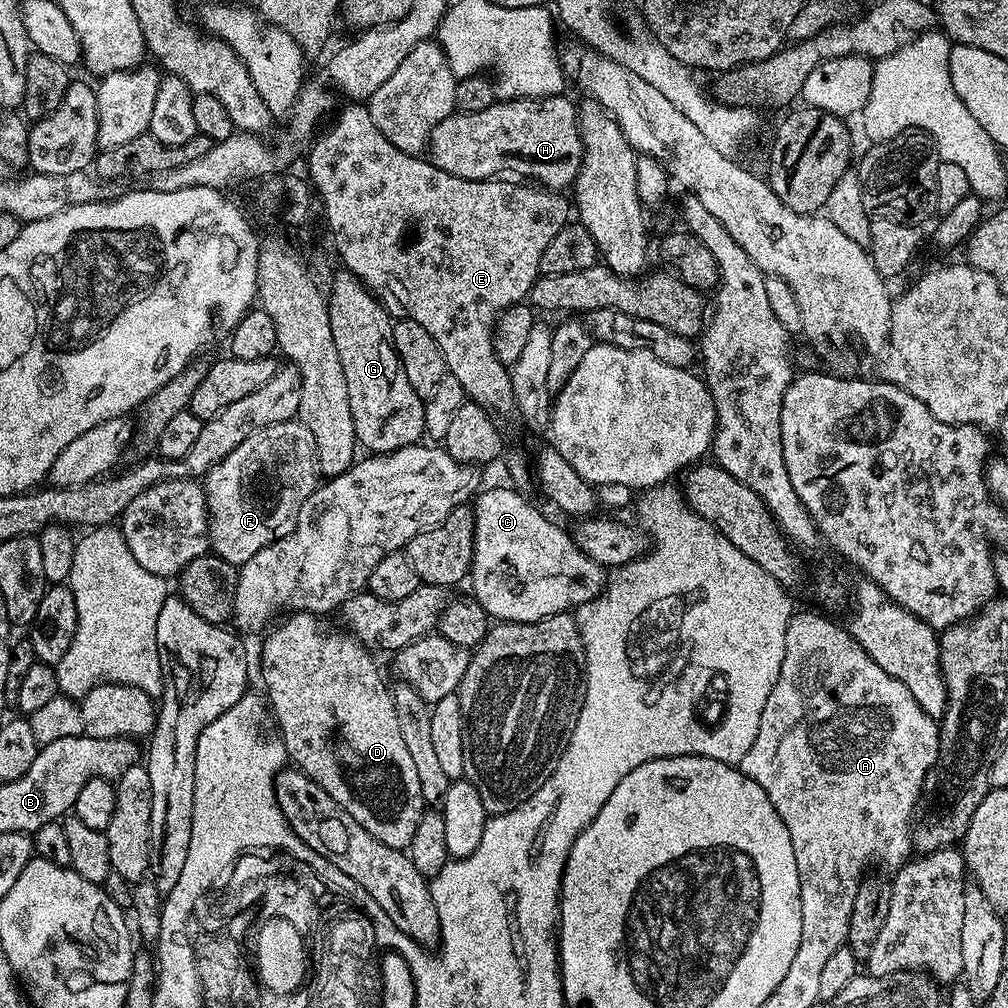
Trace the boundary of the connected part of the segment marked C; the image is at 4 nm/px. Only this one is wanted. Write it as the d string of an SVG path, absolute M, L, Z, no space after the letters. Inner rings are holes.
M507 486L508 488L488 488L475 497L474 511L474 530L472 531L472 570L470 573L470 585L472 584L471 595L475 600L484 607L484 611L489 617L496 622L507 622L510 624L521 624L522 622L538 622L542 618L550 618L559 612L568 612L579 608L582 602L586 602L593 593L604 591L604 577L606 570L601 564L594 564L589 556L582 554L582 550L576 544L575 539L571 535L568 536L555 524L552 520L547 520L530 501L524 497L523 491L517 490L515 487Z

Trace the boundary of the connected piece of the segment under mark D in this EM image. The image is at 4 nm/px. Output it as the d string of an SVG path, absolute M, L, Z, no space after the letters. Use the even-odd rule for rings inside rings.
M294 612L285 615L263 637L260 676L264 679L263 691L270 712L276 715L276 724L280 727L279 739L284 741L289 761L318 782L318 786L322 786L322 790L326 790L326 794L330 794L330 798L334 798L334 802L338 802L338 806L342 806L362 830L370 830L370 834L386 846L406 850L426 805L417 768L402 739L402 726L398 726L398 710L392 701L389 685L384 685L369 649L347 631L335 632L320 620L323 619L311 612Z

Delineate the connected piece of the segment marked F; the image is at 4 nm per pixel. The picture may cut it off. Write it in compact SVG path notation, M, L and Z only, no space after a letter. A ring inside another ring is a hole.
M299 419L266 426L202 477L208 503L208 539L217 556L234 565L250 562L258 550L281 540L294 530L302 502L318 486L316 443L310 430Z

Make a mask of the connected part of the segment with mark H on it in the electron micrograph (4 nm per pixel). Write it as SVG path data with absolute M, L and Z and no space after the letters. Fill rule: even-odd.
M566 97L500 100L477 112L453 111L434 126L427 155L438 170L446 170L454 178L490 180L511 174L546 188L564 190L575 181L584 157L578 108Z

